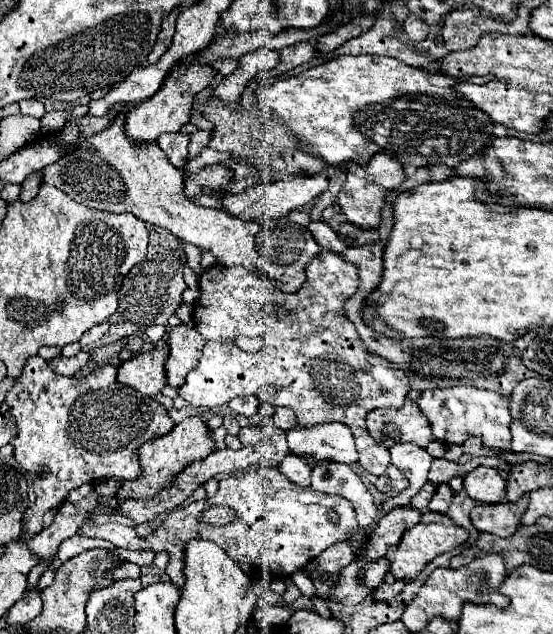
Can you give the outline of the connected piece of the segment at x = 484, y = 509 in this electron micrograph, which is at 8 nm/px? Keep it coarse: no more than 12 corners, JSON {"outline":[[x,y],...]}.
{"outline":[[529,495],[517,503],[477,505],[477,531],[509,537],[517,531]]}

